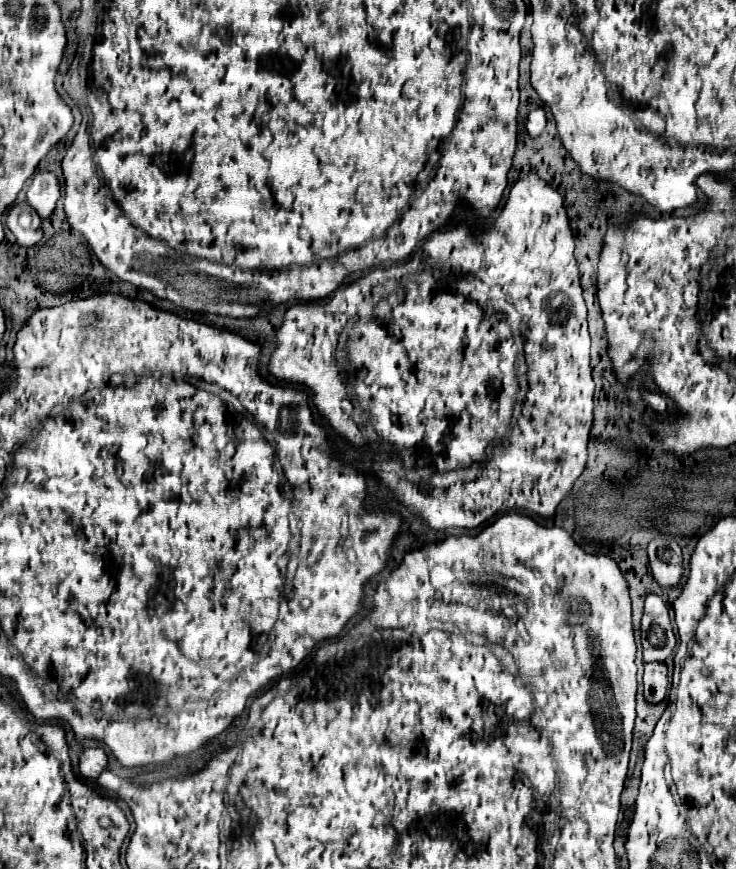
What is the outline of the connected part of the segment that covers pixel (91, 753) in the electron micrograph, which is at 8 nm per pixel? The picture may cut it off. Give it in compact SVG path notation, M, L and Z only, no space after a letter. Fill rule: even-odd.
M100 747L86 749L80 755L80 773L84 779L96 781L100 777L100 773L106 769L106 763L108 763L108 755L104 749L100 749Z

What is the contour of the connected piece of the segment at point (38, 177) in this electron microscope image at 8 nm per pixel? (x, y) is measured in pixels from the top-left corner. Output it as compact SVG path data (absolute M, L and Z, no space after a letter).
M36 173L28 187L28 203L38 211L40 217L52 215L56 201L60 197L60 185L52 173Z

